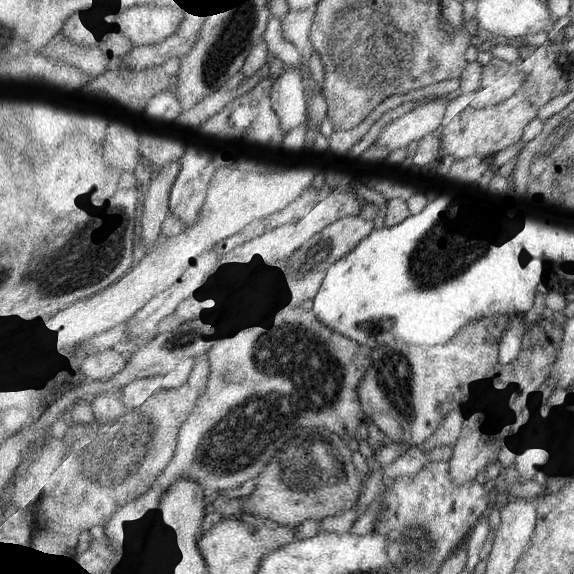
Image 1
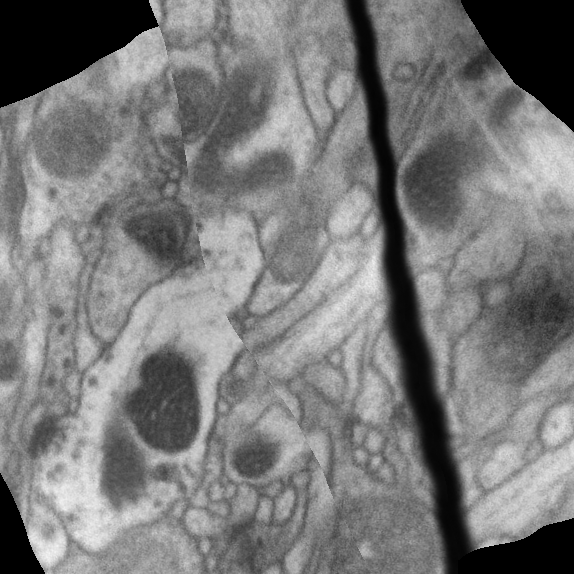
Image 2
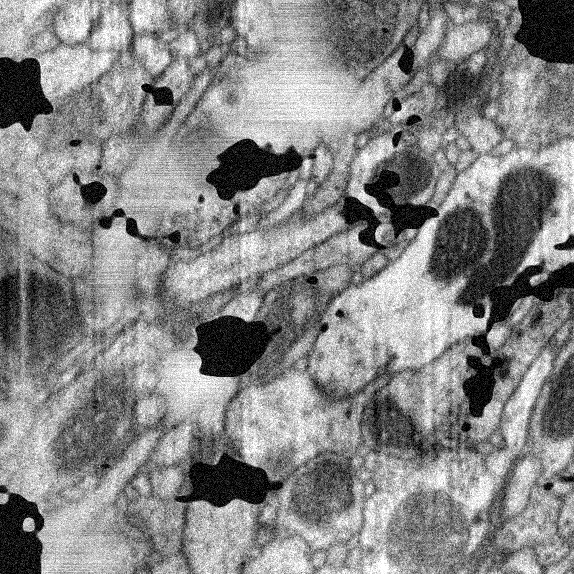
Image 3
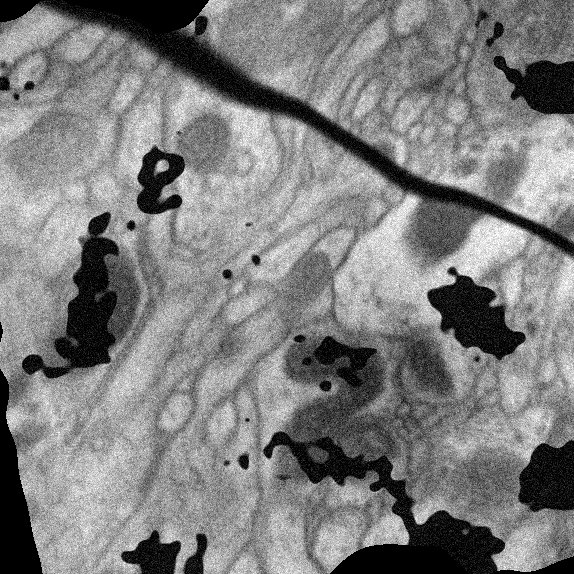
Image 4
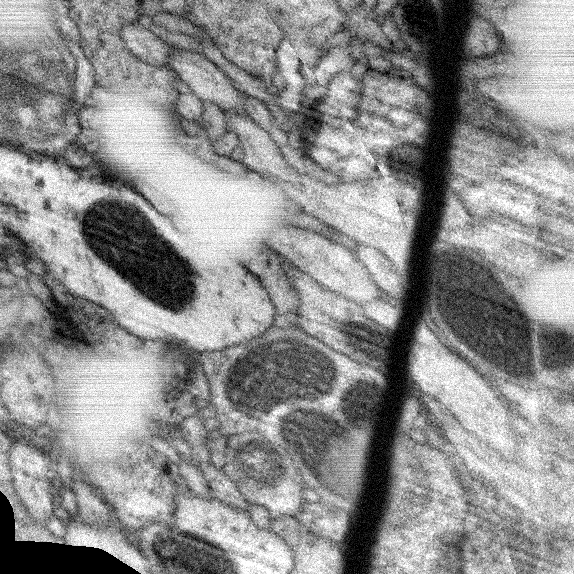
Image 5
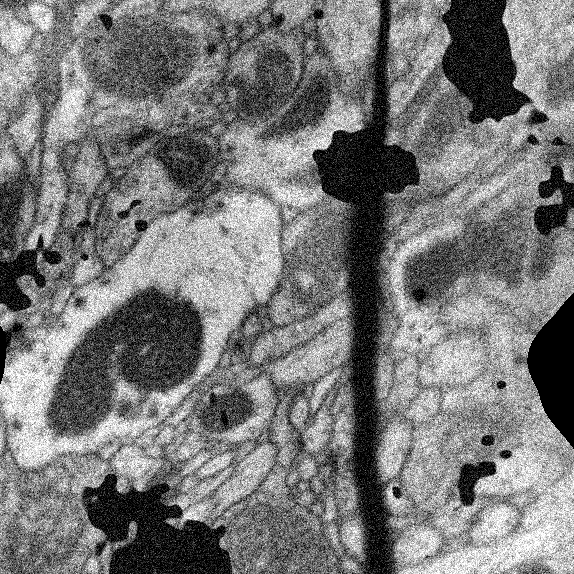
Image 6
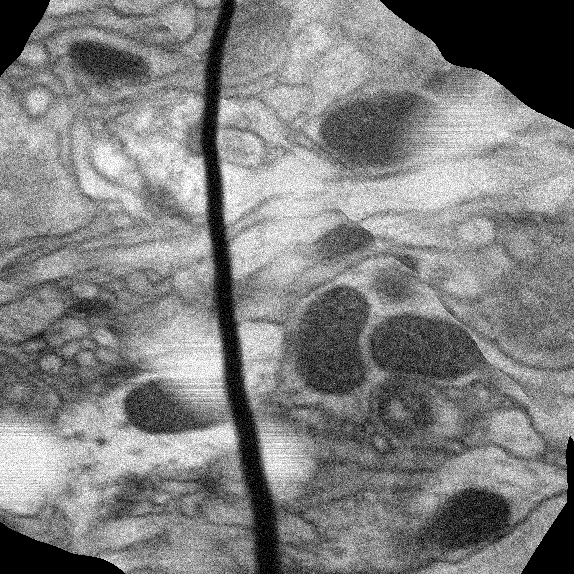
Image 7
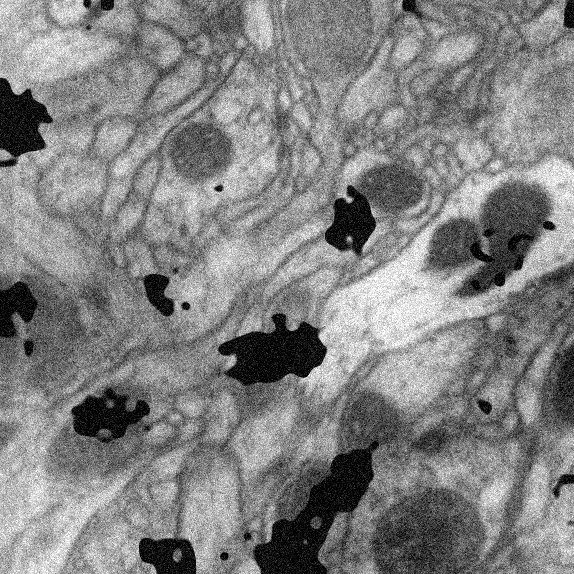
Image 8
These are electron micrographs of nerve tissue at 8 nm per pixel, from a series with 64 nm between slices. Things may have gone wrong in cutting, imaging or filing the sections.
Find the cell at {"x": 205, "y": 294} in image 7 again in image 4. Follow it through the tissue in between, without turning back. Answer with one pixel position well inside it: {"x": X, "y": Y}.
{"x": 321, "y": 158}

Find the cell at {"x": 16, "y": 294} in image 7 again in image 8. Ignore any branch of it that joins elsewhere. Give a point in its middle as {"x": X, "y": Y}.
{"x": 453, "y": 52}

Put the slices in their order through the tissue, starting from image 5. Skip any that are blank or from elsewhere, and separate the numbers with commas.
5, 7, 1, 4, 2, 6, 3, 8

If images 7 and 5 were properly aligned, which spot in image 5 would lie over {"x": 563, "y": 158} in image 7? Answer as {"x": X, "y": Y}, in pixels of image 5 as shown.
{"x": 537, "y": 462}

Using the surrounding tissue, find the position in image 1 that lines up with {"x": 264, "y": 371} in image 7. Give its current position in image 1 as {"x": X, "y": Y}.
{"x": 351, "y": 318}

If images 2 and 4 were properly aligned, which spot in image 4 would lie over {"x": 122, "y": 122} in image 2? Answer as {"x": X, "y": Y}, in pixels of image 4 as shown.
{"x": 436, "y": 483}

